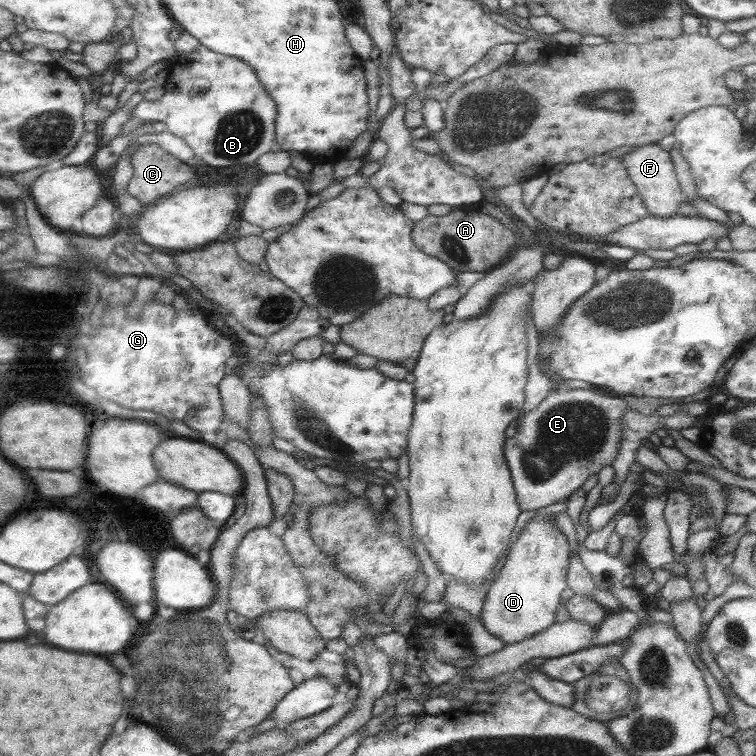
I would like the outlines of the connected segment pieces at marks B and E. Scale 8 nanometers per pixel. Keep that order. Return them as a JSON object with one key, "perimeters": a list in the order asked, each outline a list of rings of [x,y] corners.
{"perimeters":[[[[199,45],[193,52],[175,54],[166,70],[168,76],[163,85],[163,96],[155,102],[142,99],[129,112],[131,120],[163,122],[166,126],[165,130],[173,136],[182,138],[197,159],[201,160],[203,164],[215,168],[251,166],[255,159],[263,153],[269,152],[269,148],[273,146],[275,104],[267,96],[255,71],[245,62],[231,56],[211,52]]],[[[555,389],[530,412],[522,414],[515,434],[505,438],[502,448],[520,512],[561,503],[590,474],[611,464],[619,449],[618,420],[625,410],[622,398],[598,395],[589,389]]]]}

